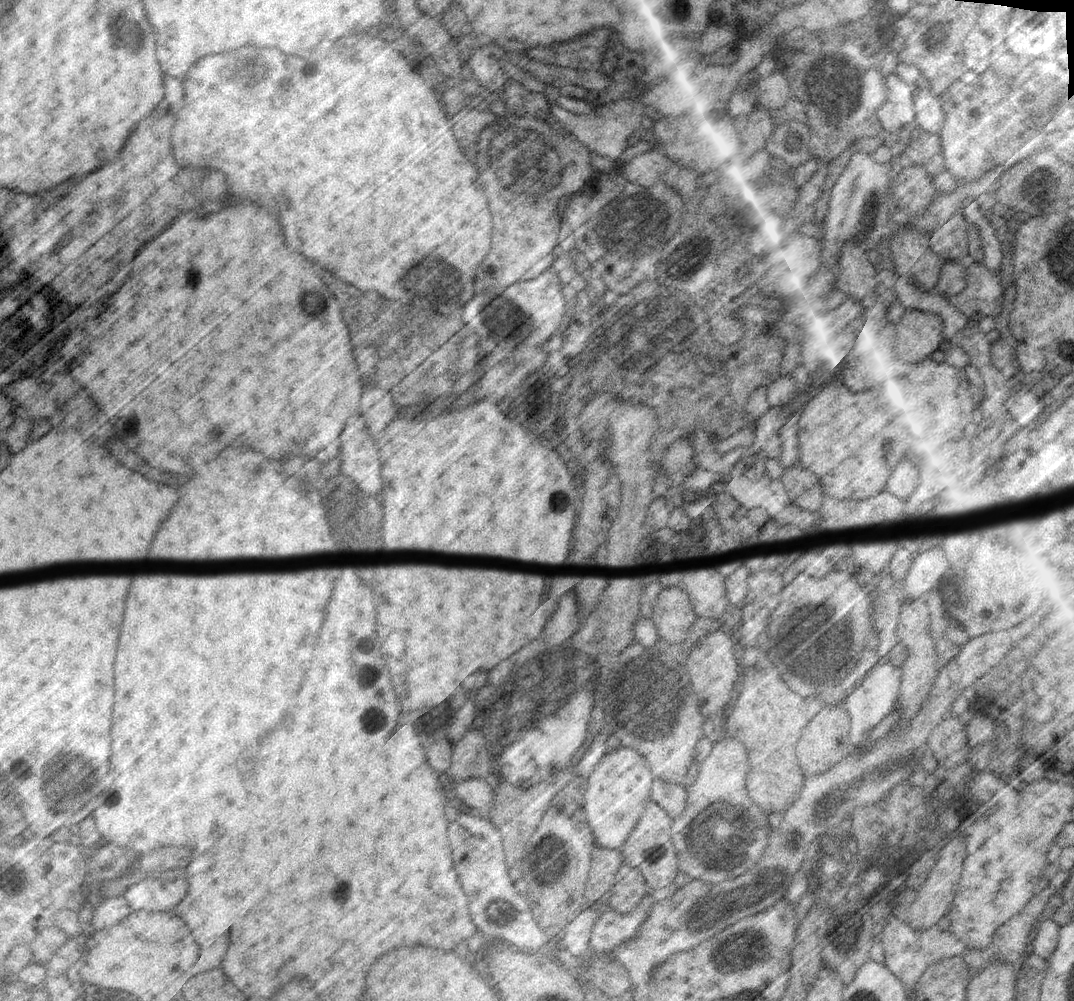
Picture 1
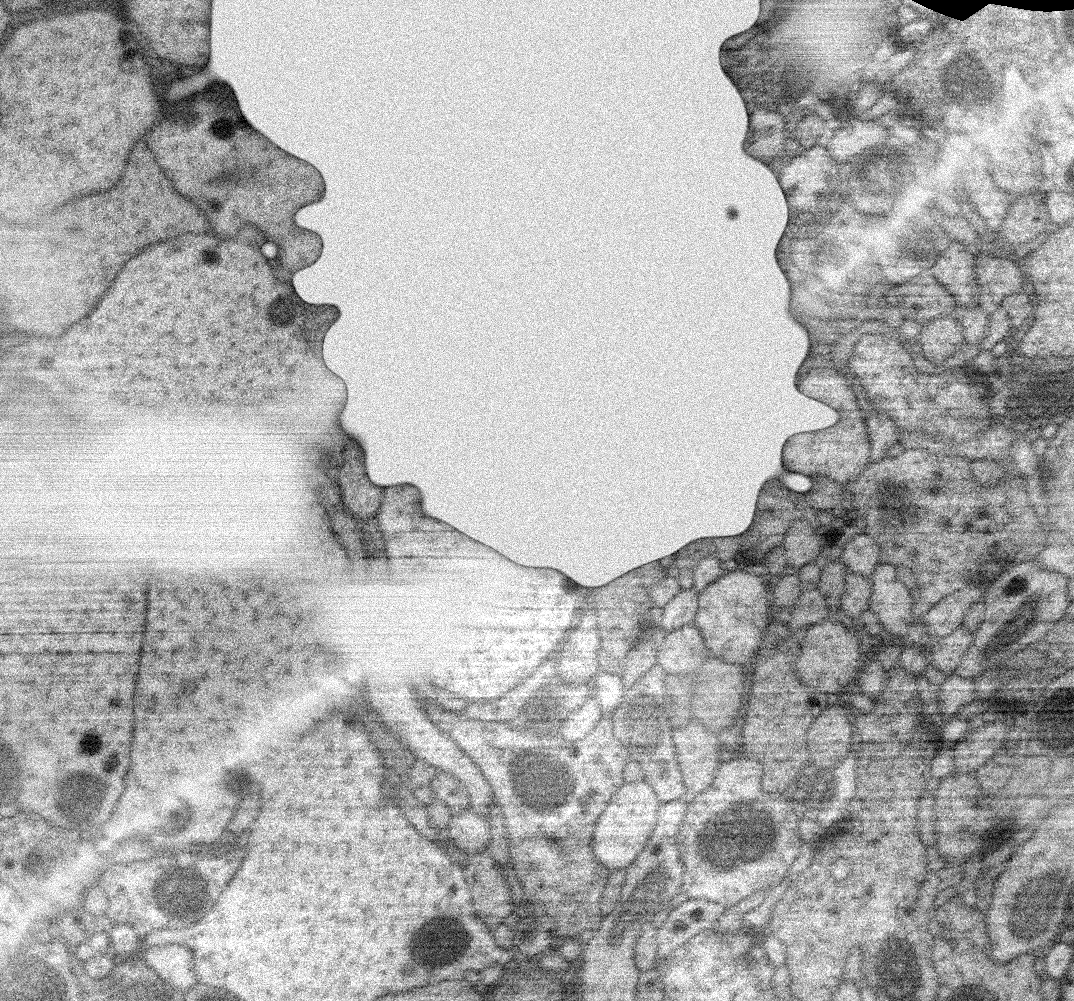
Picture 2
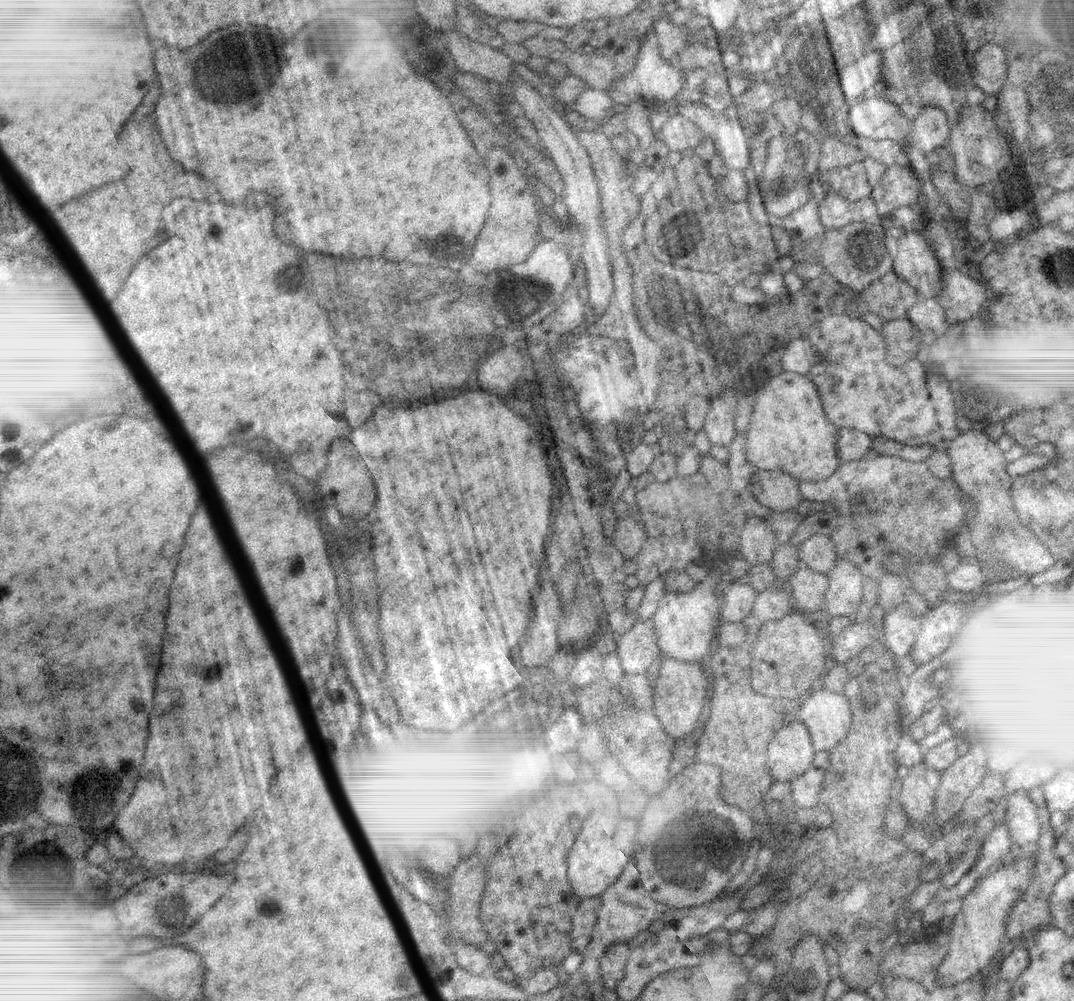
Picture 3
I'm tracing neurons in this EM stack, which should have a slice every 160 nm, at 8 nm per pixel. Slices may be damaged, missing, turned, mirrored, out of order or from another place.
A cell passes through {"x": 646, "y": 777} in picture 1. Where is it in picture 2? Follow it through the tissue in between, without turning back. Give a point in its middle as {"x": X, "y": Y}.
{"x": 622, "y": 832}

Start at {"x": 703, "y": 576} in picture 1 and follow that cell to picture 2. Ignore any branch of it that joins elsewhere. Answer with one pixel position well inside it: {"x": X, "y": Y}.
{"x": 734, "y": 613}

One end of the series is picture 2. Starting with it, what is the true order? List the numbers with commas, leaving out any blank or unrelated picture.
2, 3, 1

